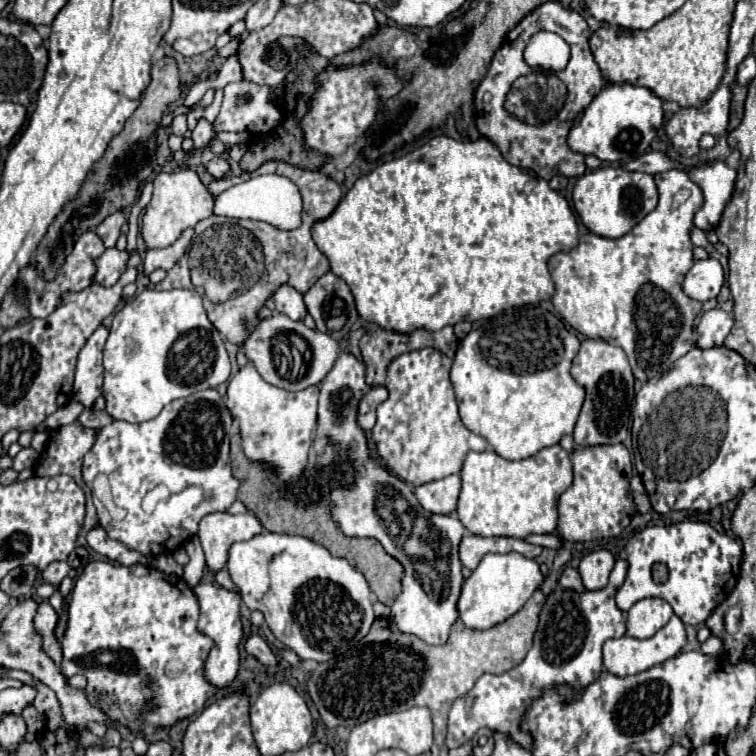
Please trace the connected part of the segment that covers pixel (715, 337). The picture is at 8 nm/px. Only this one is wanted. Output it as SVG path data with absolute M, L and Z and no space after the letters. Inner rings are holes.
M712 308L708 312L702 314L696 332L698 332L698 340L696 346L698 348L714 348L720 346L724 342L724 338L728 336L728 332L734 326L734 318L732 314L720 310L720 308Z

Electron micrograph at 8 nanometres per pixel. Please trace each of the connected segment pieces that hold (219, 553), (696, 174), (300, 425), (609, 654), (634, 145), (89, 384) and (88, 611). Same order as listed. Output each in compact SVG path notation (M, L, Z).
M212 512L200 520L198 538L206 554L206 566L210 572L218 572L226 566L226 552L230 544L248 540L262 532L260 520L252 514L228 514Z
M708 160L690 170L692 182L704 190L704 206L696 212L694 224L700 230L712 230L732 196L736 170L728 168L720 160Z
M248 362L230 382L226 406L230 414L240 422L242 448L250 460L266 462L276 468L282 480L298 480L312 444L312 432L316 428L316 408L318 408L318 386L310 386L300 392L288 392L276 388L264 378L252 362Z
M672 616L670 622L660 628L652 638L646 640L638 640L632 636L622 636L622 638L612 638L604 644L604 668L614 674L614 676L628 676L628 674L638 674L644 672L656 664L666 662L668 658L674 658L682 646L686 644L686 632L684 632L684 624L680 622L680 618Z
M606 82L606 86L596 94L590 106L584 110L580 122L572 128L568 146L580 154L594 154L606 162L630 162L646 152L650 142L654 140L658 128L664 124L664 100L652 94L646 86L634 84L614 84Z
M98 326L92 336L82 346L78 358L76 358L76 376L74 376L74 388L72 398L84 404L86 408L92 408L94 400L102 396L102 348L108 338L108 328Z
M108 560L88 562L72 588L60 670L64 676L82 674L86 678L90 704L132 734L170 728L178 720L200 712L218 692L218 688L204 678L204 662L212 648L212 640L196 630L196 622L198 600L182 578L168 576L142 564L122 566Z

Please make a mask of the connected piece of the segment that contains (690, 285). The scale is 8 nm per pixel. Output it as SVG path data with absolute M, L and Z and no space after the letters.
M716 258L696 260L684 278L684 292L700 302L716 298L724 284L724 270Z

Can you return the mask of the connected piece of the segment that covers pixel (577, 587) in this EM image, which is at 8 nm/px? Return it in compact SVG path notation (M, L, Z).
M570 566L564 568L564 572L562 572L562 576L560 576L560 586L562 586L564 590L574 590L574 592L584 592L584 590L586 590L584 584L582 584L580 574L578 574L574 568L570 568Z

